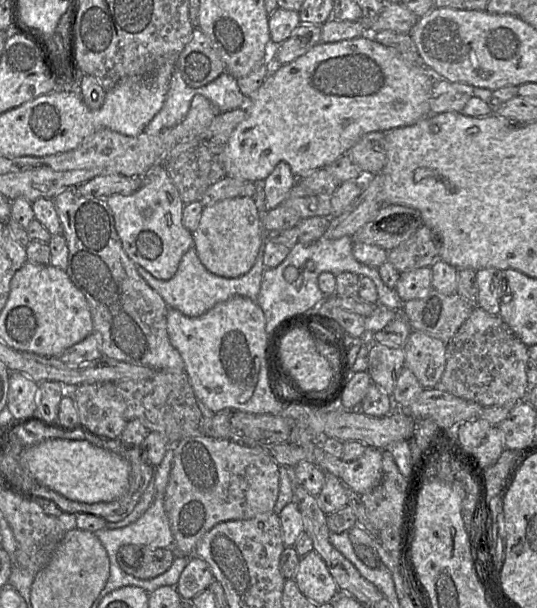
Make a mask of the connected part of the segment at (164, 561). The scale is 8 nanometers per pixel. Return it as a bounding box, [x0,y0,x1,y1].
[118,544,175,579]

